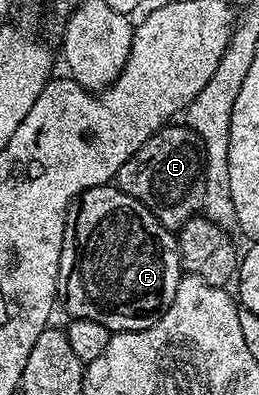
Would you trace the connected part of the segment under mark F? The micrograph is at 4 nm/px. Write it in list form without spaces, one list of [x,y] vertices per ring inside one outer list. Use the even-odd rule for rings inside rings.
[[[109,184],[85,190],[79,201],[68,207],[56,293],[69,319],[94,320],[94,324],[102,324],[113,332],[145,330],[166,316],[166,308],[174,304],[174,292],[178,292],[181,277],[177,235],[162,225],[150,208],[122,192],[119,186]]]

